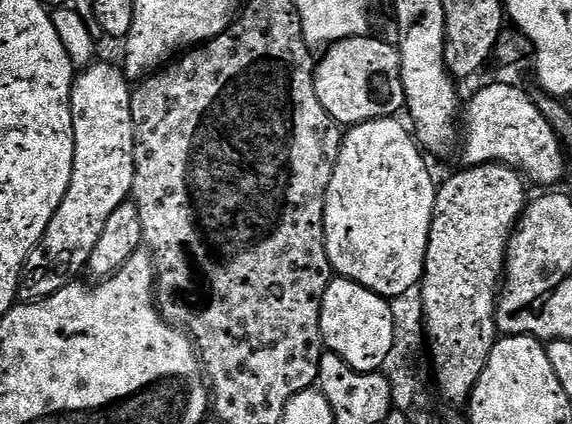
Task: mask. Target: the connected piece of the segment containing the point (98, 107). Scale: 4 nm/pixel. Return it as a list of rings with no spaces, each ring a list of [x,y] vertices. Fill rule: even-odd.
[[[97,60],[81,68],[72,82],[72,118],[74,119],[74,167],[70,175],[70,187],[54,211],[54,219],[46,227],[42,239],[33,247],[20,273],[21,302],[41,301],[43,297],[54,295],[63,285],[69,284],[81,272],[87,270],[88,260],[106,227],[106,219],[123,201],[129,200],[134,183],[134,115],[132,114],[132,90],[123,68],[107,65]]]

